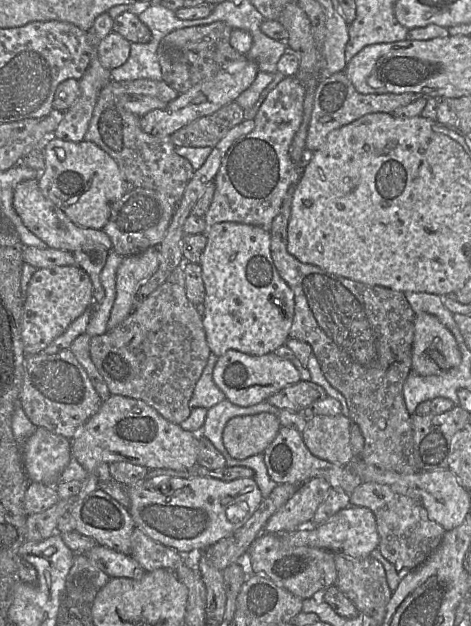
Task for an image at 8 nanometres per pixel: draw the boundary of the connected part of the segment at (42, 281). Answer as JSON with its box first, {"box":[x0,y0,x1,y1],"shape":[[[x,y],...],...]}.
{"box":[21,265,92,355],"shape":[[[78,265],[39,268],[31,277],[21,316],[21,336],[26,355],[43,353],[70,324],[92,305],[89,275]]]}

